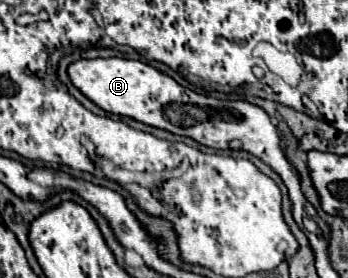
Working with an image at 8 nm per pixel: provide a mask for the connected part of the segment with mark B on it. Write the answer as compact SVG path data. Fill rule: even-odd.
M95 58L95 60L79 60L69 66L69 78L71 82L99 108L111 112L129 116L137 122L143 122L147 126L163 128L179 136L189 136L195 142L215 148L215 150L227 150L229 140L239 140L241 148L257 158L261 158L265 164L269 164L287 184L289 198L293 202L293 216L299 228L305 230L307 218L313 218L321 224L321 218L317 218L317 212L313 206L305 206L305 196L301 190L299 172L293 168L293 164L287 160L285 146L281 144L281 134L277 126L271 122L269 114L245 100L215 100L203 94L193 92L191 88L185 88L177 84L171 76L155 70L153 66L139 62L139 60L127 60L127 58ZM211 106L223 106L225 110L237 110L241 114L241 120L201 120L199 112L211 108Z

